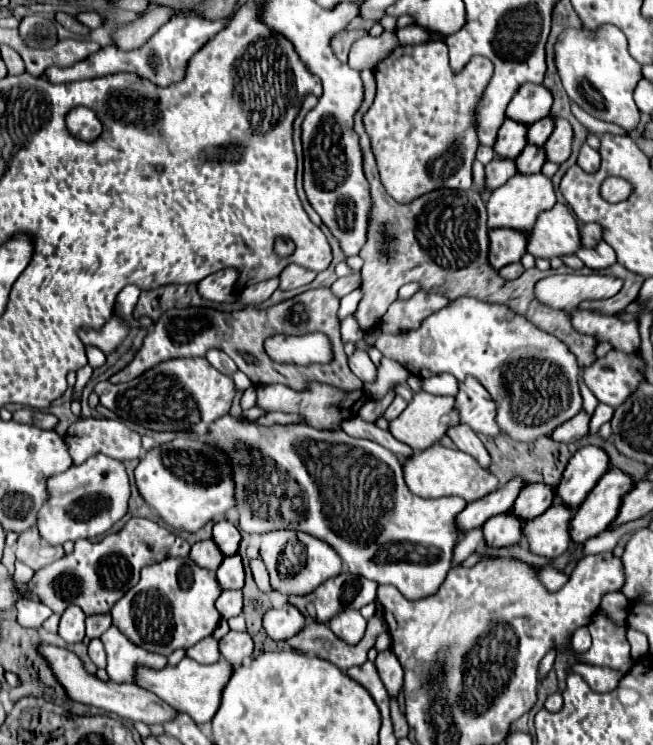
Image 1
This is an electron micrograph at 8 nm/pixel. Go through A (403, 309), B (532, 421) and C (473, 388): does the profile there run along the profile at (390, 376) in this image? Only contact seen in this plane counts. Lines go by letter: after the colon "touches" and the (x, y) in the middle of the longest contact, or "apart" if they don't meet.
A: apart
B: touches (398, 362)
C: apart

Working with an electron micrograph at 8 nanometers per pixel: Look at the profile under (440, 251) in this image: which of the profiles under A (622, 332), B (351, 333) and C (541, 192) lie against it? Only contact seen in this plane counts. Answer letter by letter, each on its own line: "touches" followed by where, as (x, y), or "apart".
A: touches (579, 330)
B: touches (358, 322)
C: touches (487, 216)

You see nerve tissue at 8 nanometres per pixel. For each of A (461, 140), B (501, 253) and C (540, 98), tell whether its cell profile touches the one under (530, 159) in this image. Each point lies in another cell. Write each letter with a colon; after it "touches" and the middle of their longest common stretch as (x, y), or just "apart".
A: apart
B: apart
C: apart

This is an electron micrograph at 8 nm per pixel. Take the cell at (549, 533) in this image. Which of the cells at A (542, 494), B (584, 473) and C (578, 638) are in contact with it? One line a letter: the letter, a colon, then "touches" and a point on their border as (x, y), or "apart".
A: touches (543, 512)
B: touches (563, 503)
C: apart

